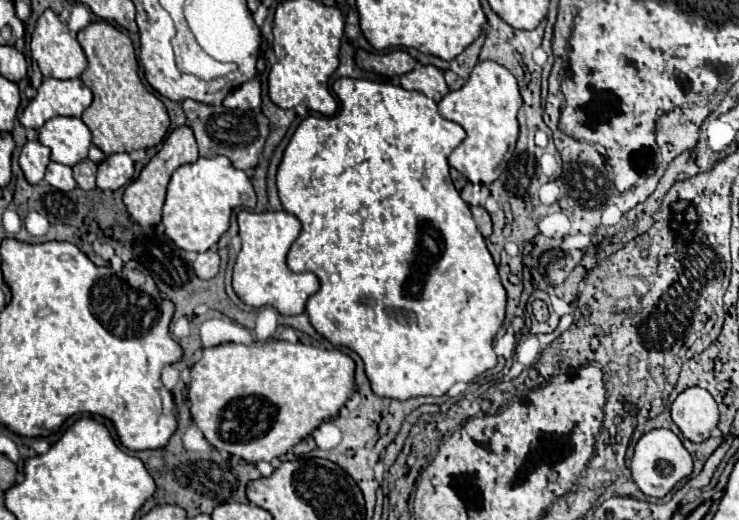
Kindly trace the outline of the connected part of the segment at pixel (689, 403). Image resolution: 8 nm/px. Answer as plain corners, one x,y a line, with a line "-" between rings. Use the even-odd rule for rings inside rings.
703,388
685,390
671,404
671,418
687,440
703,442
719,422
717,402

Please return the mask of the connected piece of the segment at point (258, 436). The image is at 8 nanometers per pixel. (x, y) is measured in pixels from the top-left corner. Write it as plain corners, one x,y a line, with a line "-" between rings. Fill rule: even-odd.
265,340
251,344
219,344
205,348
191,368
193,382
187,388
191,416
205,438
221,452
229,452
247,462
271,462
287,454
297,442
307,438
319,424
337,418
339,410
355,392
355,362
341,350
325,350
312,344
291,344
283,340

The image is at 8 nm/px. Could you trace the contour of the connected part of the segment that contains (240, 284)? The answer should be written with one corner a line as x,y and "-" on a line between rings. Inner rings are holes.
247,210
237,214
237,222
239,222
239,236
243,242
243,248
233,268
233,288
237,296
253,308
273,306
283,316
301,314
305,310
307,298
319,290
319,280
315,274
311,272
295,274
285,264
285,254
299,236
301,222
287,212
255,214

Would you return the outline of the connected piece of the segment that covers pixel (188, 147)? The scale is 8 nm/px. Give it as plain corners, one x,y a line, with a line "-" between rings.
181,126
181,128
175,128
163,148
151,158
151,162
143,168
143,172
139,174
137,180
133,180
125,194
123,194
123,200
125,200
125,206
127,206
127,212
131,214
131,218
141,224
141,226
155,226
161,222
161,208
163,208
163,202
165,202
165,194
167,194
167,184
171,180
171,174
183,166
183,164
189,164
189,162
195,162
199,158
199,152
197,152
197,142
195,142
195,136
193,136
193,130
189,126

